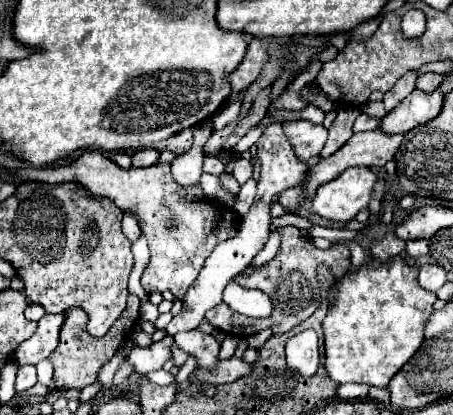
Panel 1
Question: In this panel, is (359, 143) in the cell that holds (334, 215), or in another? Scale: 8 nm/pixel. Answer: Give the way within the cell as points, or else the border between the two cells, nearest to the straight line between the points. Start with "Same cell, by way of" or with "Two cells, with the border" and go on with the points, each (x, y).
Two cells, with the border (314, 195), (323, 183), (337, 178), (348, 168), (367, 166), (376, 171)

